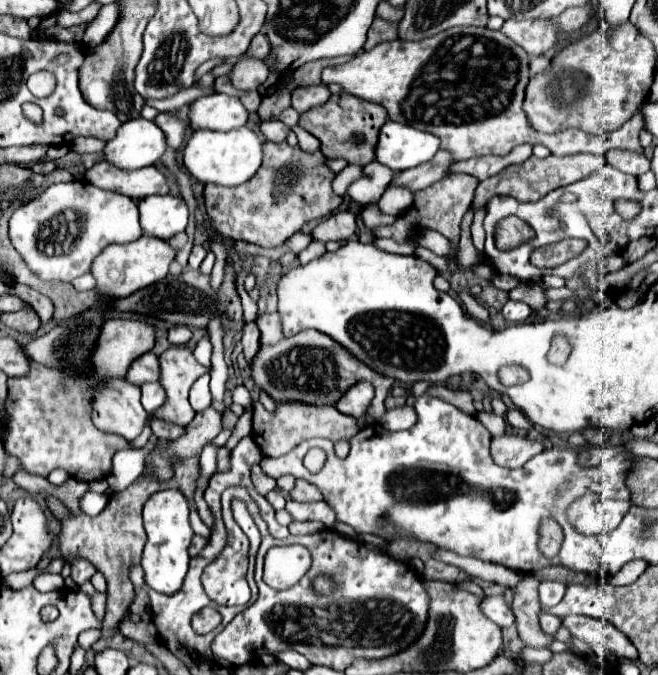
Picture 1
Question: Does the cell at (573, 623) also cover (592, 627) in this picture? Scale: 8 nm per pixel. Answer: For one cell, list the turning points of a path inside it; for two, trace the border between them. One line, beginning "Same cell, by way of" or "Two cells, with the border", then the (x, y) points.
Same cell, by way of (579, 632)

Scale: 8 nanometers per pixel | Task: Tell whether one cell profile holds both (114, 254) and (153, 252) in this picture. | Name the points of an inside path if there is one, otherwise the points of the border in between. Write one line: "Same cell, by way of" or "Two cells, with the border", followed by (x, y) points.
Same cell, by way of (133, 255)

